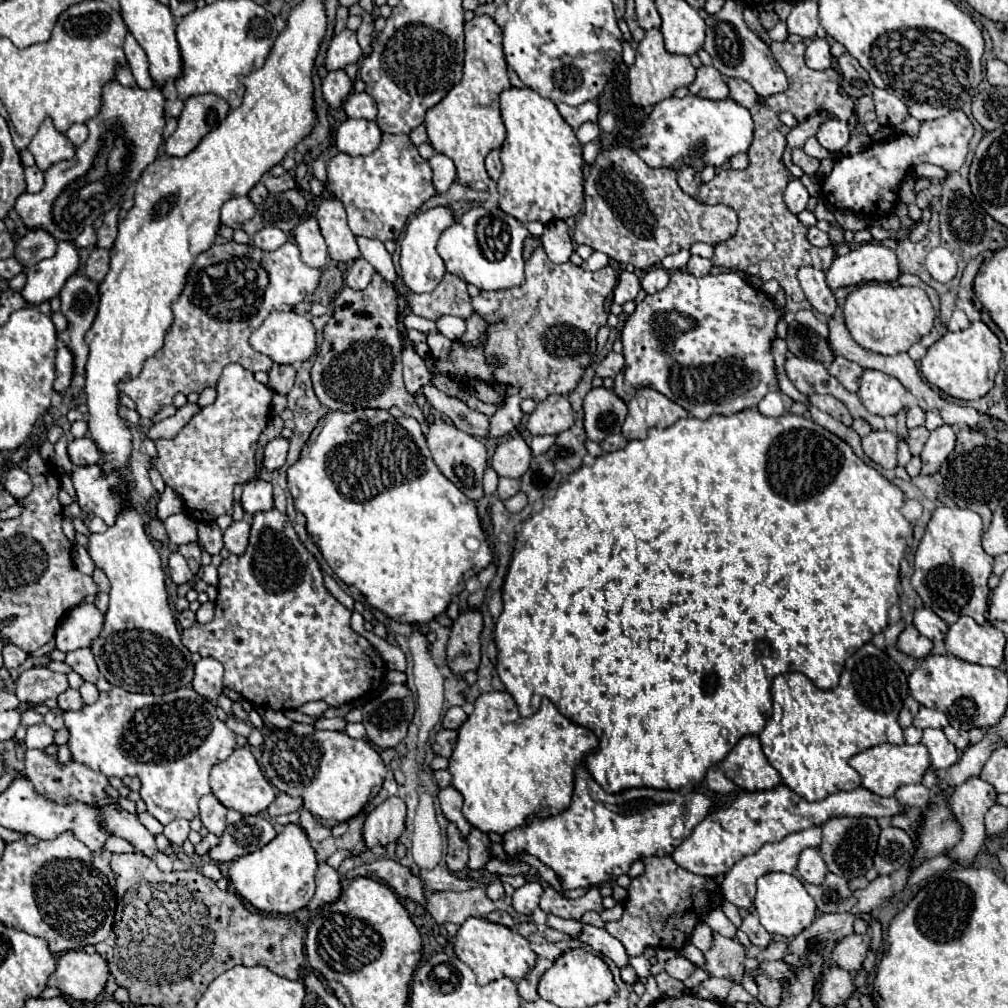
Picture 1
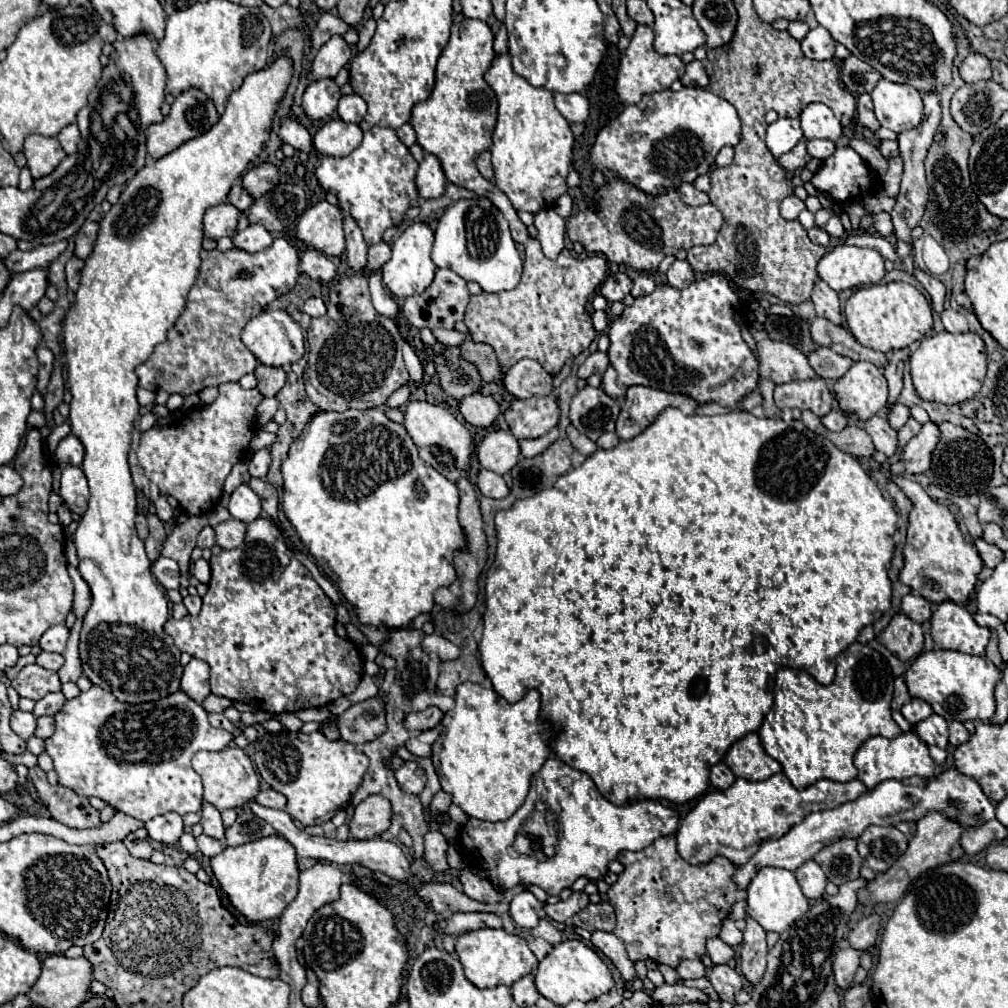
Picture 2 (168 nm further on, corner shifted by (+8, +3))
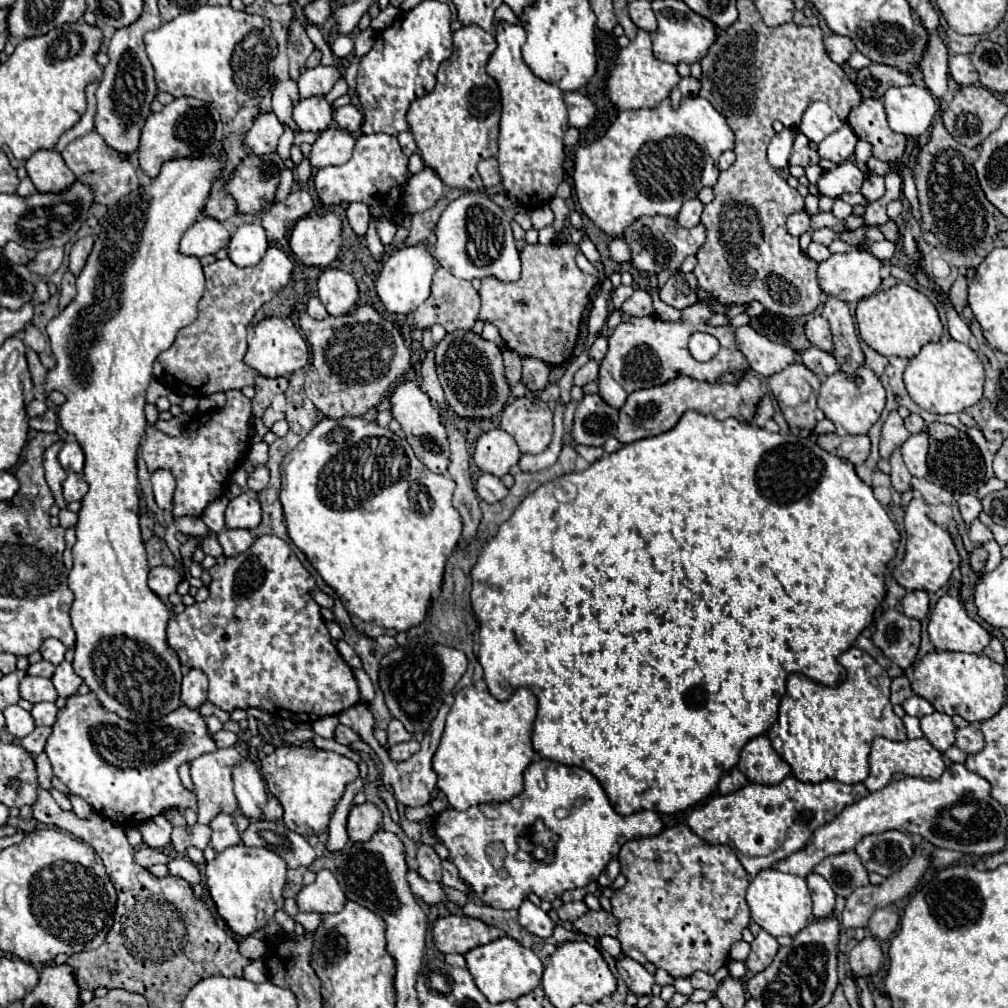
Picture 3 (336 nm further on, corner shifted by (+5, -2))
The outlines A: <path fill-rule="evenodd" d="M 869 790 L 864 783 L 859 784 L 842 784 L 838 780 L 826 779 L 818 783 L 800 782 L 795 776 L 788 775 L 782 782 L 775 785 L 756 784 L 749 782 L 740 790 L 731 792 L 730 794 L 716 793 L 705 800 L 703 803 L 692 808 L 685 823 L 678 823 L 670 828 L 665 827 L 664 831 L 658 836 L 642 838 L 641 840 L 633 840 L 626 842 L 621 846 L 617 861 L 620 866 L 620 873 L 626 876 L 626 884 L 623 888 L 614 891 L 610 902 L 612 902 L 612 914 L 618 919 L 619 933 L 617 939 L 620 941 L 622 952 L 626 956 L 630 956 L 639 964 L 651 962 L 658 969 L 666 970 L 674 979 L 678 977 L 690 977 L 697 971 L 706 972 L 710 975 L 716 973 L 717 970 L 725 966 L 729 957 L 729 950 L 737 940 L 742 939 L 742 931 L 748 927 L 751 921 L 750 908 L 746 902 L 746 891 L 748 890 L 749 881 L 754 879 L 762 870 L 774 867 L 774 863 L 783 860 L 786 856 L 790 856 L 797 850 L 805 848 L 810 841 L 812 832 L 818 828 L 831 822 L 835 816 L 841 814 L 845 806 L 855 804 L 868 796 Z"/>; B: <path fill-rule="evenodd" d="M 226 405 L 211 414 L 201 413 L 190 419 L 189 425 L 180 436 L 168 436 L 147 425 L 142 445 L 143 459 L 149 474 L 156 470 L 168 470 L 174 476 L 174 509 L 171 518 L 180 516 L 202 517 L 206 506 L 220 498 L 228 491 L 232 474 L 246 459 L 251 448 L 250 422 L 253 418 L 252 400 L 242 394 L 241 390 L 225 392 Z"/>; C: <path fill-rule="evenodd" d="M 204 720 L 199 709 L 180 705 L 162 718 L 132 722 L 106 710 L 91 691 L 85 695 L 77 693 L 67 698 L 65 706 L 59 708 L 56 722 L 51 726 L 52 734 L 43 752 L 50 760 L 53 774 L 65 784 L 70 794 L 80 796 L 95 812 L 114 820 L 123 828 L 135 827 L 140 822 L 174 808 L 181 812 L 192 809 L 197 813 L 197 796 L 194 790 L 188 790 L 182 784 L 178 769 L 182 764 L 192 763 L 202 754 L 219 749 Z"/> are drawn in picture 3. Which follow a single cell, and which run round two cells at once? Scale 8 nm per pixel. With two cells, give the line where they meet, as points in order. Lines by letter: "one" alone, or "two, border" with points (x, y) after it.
A: two, border (686, 822), (707, 843), (711, 845), (727, 845), (734, 852), (750, 879)
B: one
C: one

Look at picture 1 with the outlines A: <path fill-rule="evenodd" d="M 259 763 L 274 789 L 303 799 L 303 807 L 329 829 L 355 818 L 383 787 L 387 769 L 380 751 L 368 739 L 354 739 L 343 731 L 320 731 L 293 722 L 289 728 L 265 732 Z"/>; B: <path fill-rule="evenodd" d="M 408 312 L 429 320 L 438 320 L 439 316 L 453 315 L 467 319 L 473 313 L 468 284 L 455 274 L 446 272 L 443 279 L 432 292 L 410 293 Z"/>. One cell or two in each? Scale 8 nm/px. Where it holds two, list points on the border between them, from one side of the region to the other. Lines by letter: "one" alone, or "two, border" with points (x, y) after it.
A: one
B: one

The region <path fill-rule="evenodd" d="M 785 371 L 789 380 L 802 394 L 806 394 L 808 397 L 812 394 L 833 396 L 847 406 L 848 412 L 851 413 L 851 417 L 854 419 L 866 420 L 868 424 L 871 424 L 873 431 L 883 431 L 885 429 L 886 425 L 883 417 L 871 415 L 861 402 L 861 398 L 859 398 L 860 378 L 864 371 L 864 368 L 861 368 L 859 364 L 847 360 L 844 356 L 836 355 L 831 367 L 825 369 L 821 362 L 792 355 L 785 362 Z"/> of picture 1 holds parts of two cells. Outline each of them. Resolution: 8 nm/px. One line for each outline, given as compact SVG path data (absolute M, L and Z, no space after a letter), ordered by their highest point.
M792 355L785 362L785 371L789 380L802 394L808 397L812 394L833 396L847 406L848 412L854 419L866 420L871 424L873 431L885 429L883 417L871 415L861 402L858 393L848 392L821 362Z
M836 355L832 361L831 367L828 372L837 378L838 382L843 385L848 392L856 394L860 388L860 378L863 375L864 368L861 368L859 364L847 360L844 356Z

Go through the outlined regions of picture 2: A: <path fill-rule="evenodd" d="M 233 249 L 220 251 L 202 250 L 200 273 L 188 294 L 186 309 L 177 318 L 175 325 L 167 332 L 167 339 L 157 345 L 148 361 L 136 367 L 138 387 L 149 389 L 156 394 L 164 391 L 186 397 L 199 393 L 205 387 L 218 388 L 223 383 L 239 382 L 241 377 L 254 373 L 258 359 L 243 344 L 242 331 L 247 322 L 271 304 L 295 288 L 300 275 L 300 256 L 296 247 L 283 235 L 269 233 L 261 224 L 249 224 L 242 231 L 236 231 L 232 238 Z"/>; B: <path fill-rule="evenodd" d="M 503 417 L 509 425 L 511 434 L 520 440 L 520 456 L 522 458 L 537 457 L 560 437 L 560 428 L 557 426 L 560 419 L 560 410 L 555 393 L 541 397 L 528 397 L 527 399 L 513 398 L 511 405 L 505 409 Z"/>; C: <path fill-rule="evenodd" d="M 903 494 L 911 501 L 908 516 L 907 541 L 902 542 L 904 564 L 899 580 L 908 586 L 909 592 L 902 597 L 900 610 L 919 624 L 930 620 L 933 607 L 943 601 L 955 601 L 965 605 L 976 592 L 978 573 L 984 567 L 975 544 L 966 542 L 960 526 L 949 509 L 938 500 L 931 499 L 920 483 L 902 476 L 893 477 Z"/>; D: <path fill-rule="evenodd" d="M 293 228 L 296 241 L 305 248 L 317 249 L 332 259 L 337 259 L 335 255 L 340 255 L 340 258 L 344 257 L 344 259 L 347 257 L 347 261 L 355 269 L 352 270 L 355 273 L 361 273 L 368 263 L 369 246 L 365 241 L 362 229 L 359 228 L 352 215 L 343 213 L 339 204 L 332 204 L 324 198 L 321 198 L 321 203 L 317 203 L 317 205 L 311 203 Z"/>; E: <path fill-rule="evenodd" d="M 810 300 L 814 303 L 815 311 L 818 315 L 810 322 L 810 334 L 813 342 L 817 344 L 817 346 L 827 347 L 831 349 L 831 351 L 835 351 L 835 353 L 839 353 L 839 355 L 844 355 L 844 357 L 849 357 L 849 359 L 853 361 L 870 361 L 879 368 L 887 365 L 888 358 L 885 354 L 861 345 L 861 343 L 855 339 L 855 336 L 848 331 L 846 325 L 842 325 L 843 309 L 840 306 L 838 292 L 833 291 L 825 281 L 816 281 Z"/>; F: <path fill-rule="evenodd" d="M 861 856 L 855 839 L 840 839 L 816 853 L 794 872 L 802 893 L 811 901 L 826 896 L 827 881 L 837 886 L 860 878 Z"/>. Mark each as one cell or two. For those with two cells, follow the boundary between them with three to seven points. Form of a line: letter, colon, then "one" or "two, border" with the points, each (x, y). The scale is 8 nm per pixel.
A: two, border (275, 236), (269, 246), (256, 252), (246, 252), (241, 248), (234, 248)
B: two, border (556, 426), (553, 426), (541, 436), (520, 440)
C: two, border (909, 591), (914, 591), (924, 596), (933, 606)
D: two, border (346, 214), (343, 217), (343, 234), (345, 237), (343, 256)
E: two, border (818, 316), (827, 318), (835, 324), (842, 325)
F: two, border (812, 857), (812, 860), (824, 873), (827, 880)

